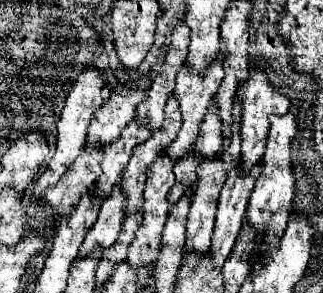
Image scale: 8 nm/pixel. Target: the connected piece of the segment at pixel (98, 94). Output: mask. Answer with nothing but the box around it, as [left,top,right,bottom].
[32,64,106,196]

